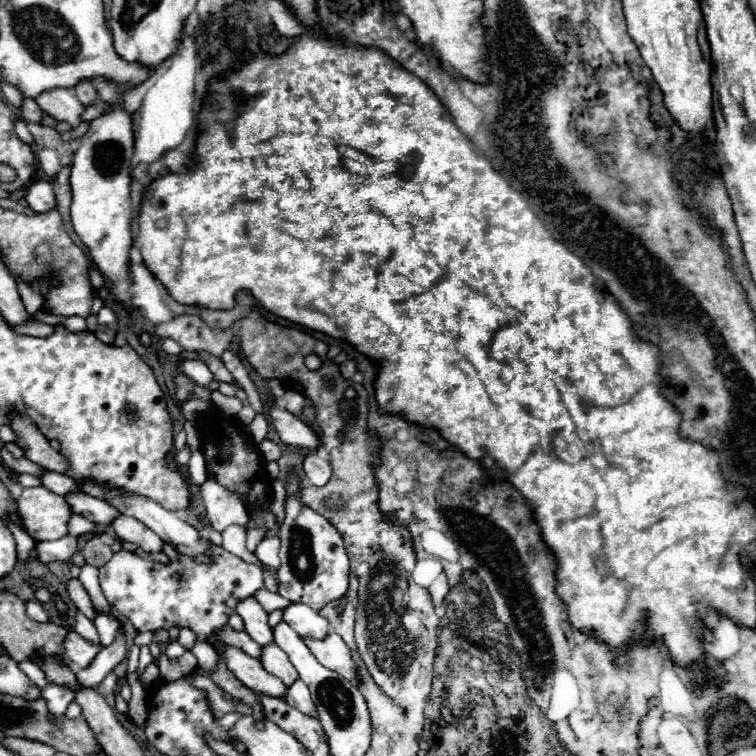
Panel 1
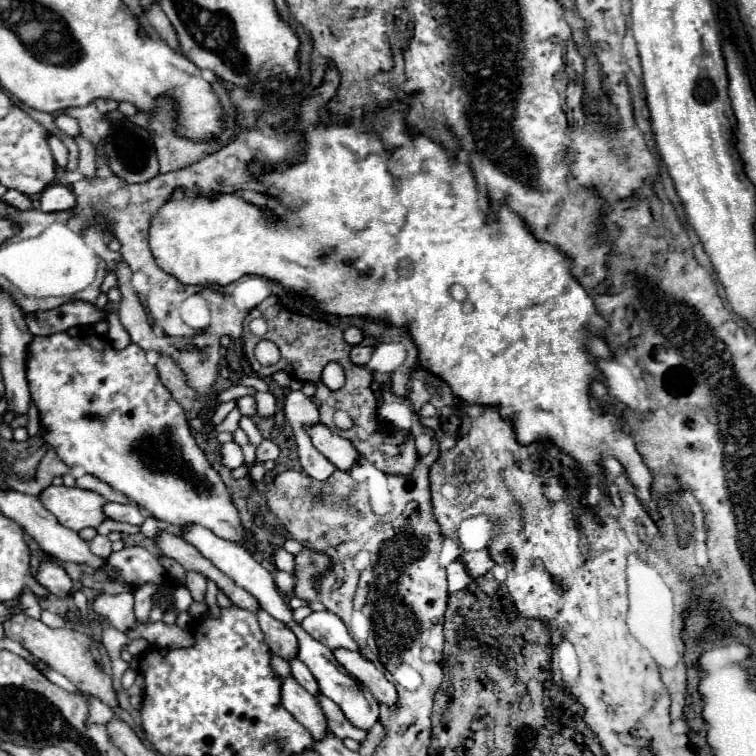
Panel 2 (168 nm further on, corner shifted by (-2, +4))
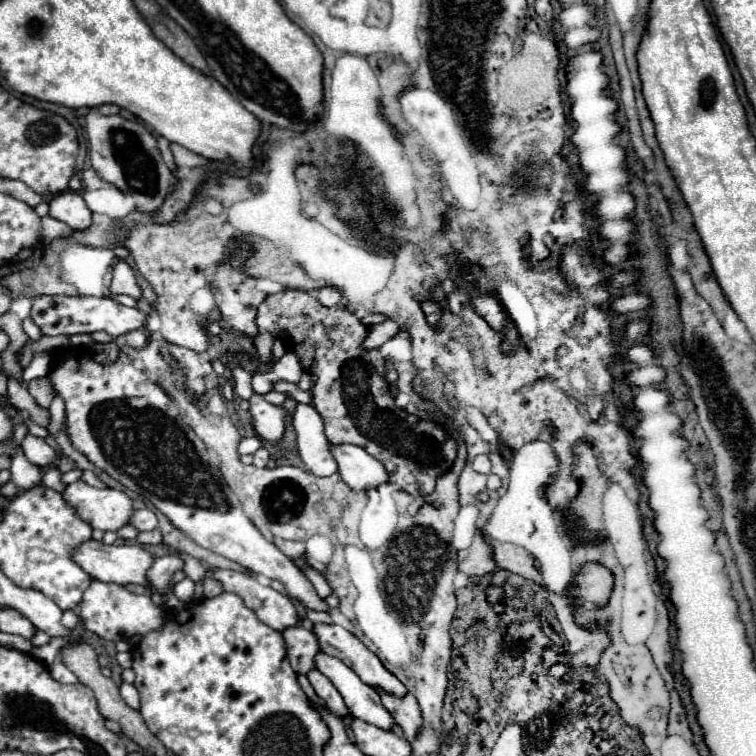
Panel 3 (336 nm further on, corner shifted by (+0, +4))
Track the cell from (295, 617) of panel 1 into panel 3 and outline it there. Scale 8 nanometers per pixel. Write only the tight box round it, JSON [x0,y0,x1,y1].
[314,623,408,697]

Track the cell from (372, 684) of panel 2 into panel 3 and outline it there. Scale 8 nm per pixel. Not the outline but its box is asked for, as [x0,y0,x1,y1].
[378,689,422,741]

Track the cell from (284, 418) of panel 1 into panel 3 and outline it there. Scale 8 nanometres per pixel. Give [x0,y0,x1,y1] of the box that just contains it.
[332,445,388,491]

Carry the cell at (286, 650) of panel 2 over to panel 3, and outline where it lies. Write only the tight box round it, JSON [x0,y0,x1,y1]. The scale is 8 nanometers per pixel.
[282,625,320,675]

